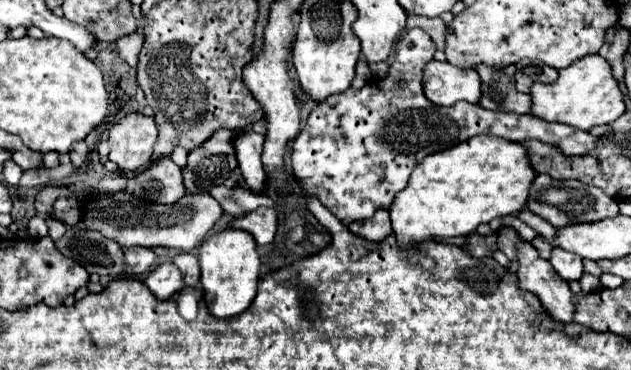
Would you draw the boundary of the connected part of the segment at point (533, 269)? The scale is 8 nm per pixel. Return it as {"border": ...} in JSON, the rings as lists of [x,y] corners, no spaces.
{"border":[[[520,241],[516,245],[516,259],[520,263],[516,271],[518,287],[536,293],[542,305],[548,307],[548,313],[558,321],[572,321],[572,291],[568,283],[556,275],[550,261],[542,259],[530,241]]]}

